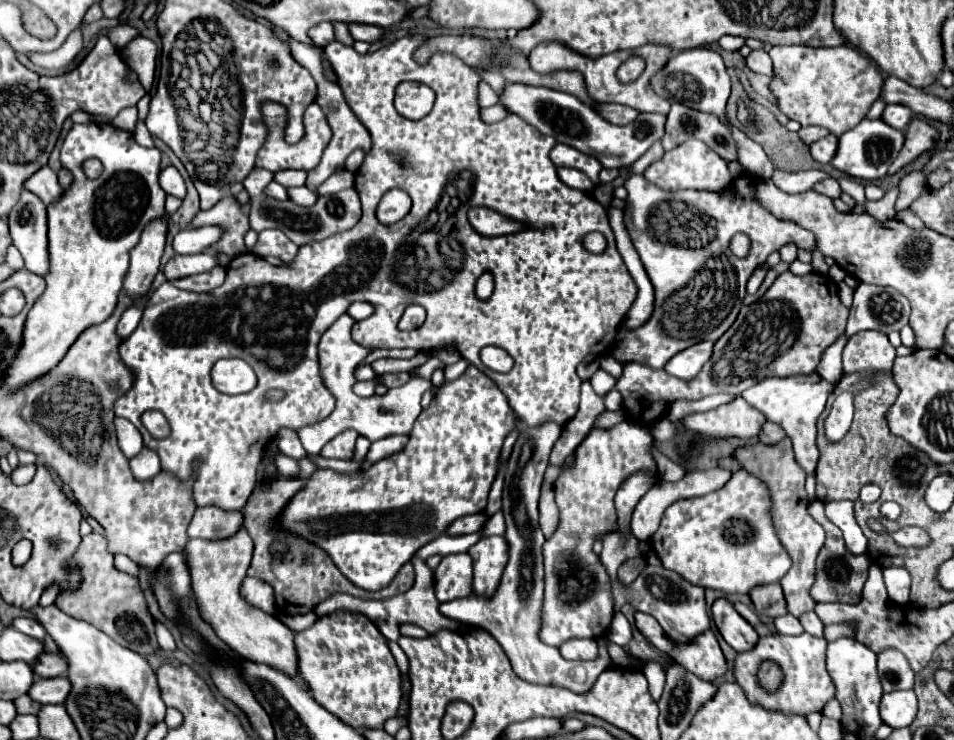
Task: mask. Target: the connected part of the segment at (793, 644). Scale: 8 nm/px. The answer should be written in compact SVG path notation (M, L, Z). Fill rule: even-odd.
M806 632L800 636L784 636L784 634L764 636L758 640L758 644L750 652L738 654L734 664L736 682L744 688L744 692L752 702L766 706L768 710L782 710L790 714L802 714L802 716L806 716L812 710L822 712L824 704L832 700L836 692L834 682L828 676L824 666L824 652L826 652L826 640L810 636ZM766 660L778 664L784 674L782 686L774 692L768 692L758 684L758 670L760 670L760 664Z

